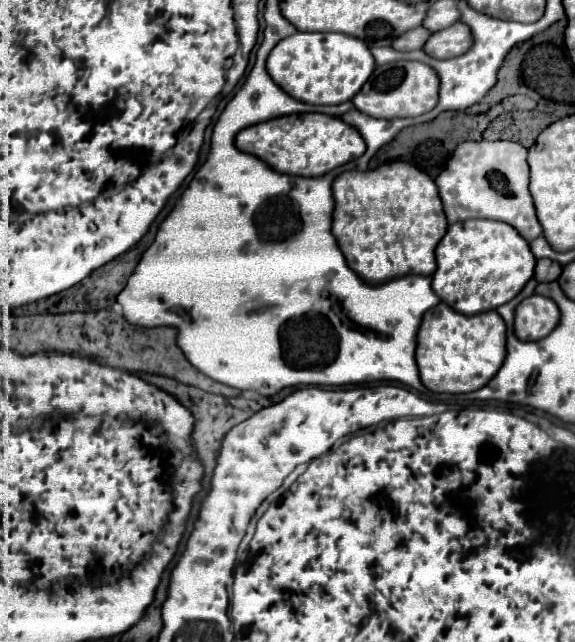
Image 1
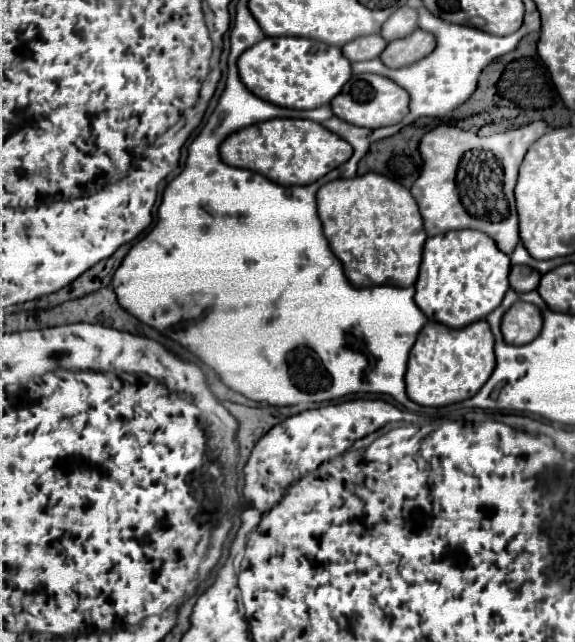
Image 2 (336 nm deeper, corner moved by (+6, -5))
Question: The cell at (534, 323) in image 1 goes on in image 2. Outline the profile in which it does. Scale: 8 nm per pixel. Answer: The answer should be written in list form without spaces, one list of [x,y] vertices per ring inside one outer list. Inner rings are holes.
[[[516,301],[502,319],[504,341],[510,345],[526,345],[542,331],[542,313],[536,305]]]

